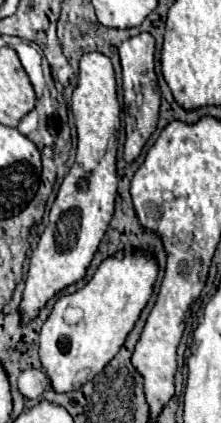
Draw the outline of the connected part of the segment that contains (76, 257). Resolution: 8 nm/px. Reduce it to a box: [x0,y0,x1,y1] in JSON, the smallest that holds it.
[19,53,121,325]

